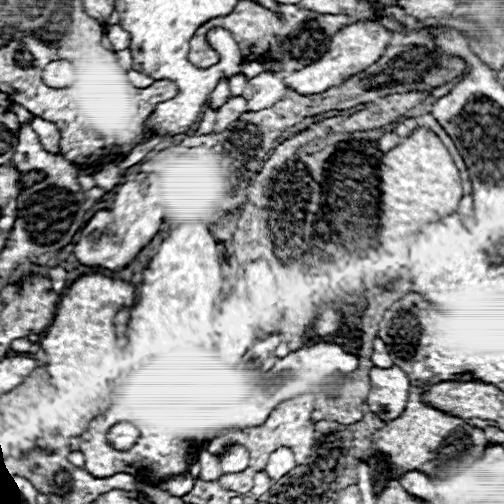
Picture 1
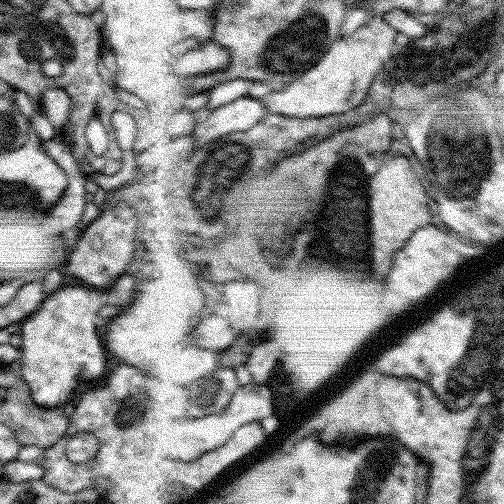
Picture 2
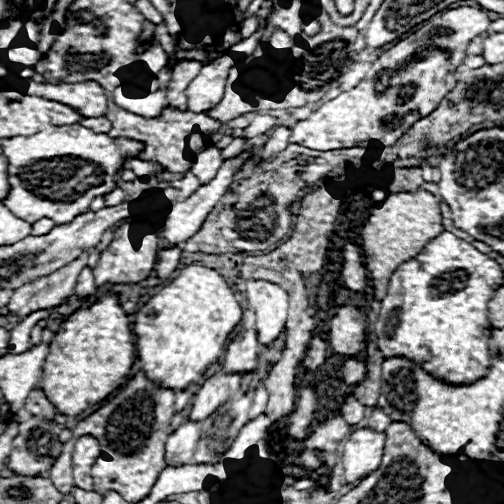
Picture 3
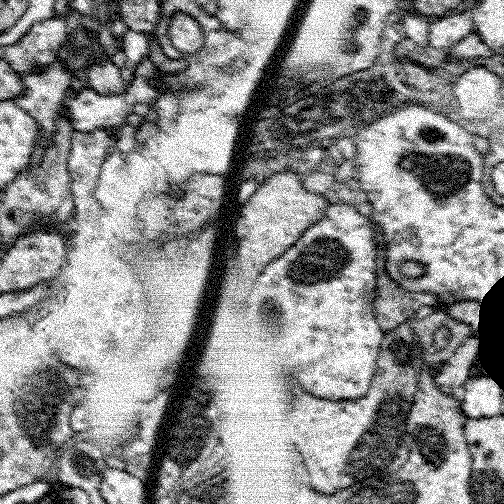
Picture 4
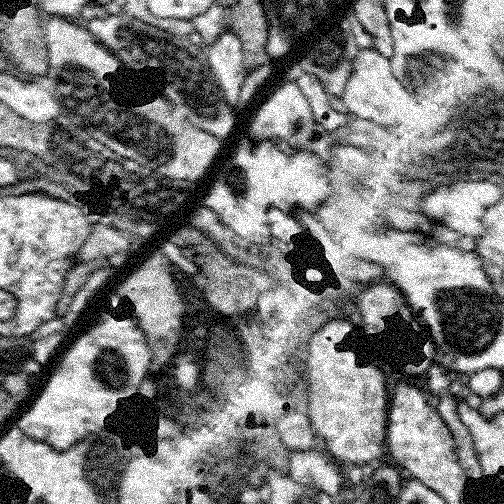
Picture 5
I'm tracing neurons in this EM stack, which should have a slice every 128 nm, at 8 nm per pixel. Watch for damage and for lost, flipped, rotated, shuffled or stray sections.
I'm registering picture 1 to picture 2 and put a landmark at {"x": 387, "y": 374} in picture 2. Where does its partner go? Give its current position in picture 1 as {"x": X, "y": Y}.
{"x": 449, "y": 395}

